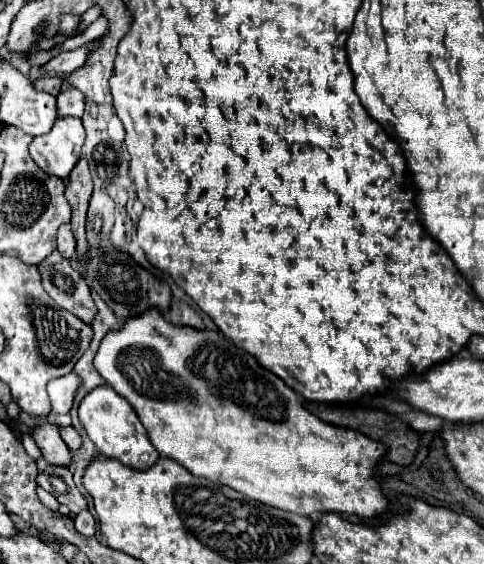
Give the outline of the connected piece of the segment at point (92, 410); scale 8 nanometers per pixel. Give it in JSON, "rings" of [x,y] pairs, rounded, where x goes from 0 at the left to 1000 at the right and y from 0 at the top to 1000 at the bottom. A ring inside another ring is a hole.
{"rings":[[[227,683],[202,686],[202,693],[186,693],[161,722],[161,739],[165,739],[169,757],[178,761],[182,775],[202,793],[211,810],[244,814],[252,824],[285,832],[285,835],[298,835],[326,817],[331,807],[318,796],[318,789],[310,785],[306,768],[302,768],[298,754],[289,750],[281,729]]]}

